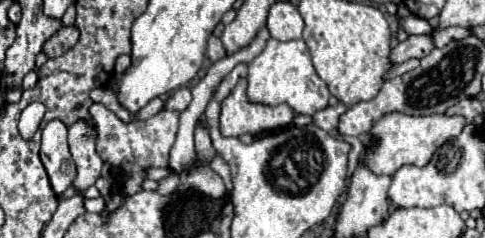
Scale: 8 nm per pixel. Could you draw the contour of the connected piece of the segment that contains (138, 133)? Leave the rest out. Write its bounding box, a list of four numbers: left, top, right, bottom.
[90,103,180,215]

